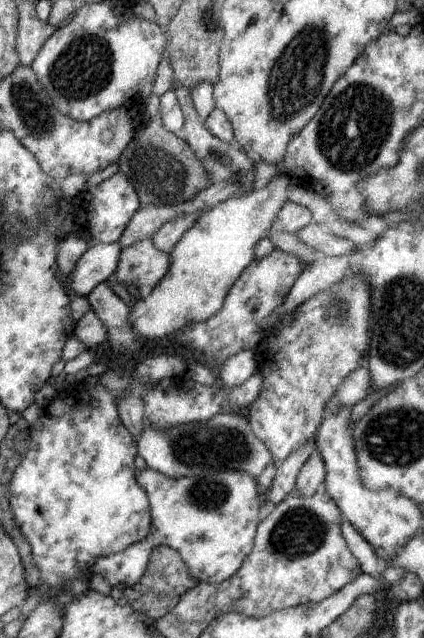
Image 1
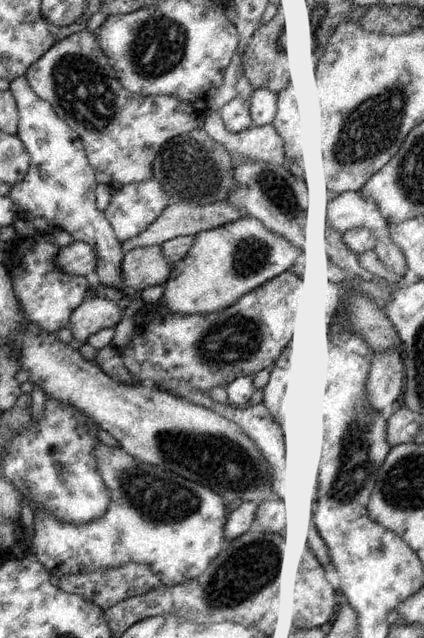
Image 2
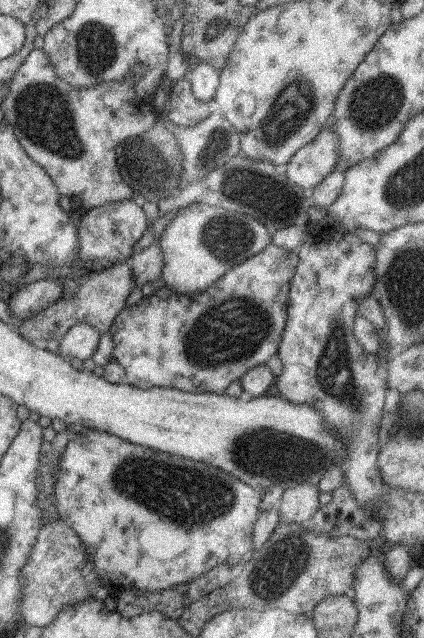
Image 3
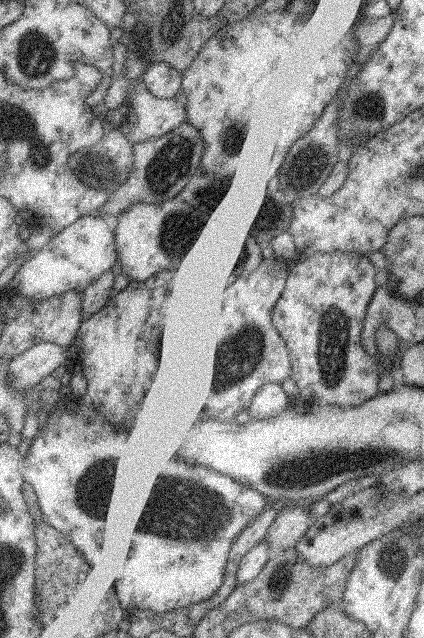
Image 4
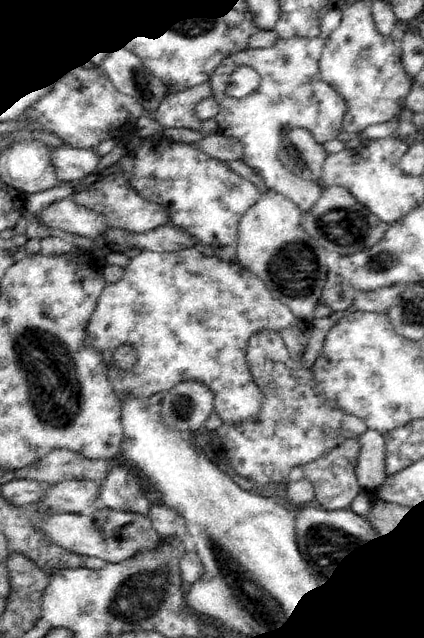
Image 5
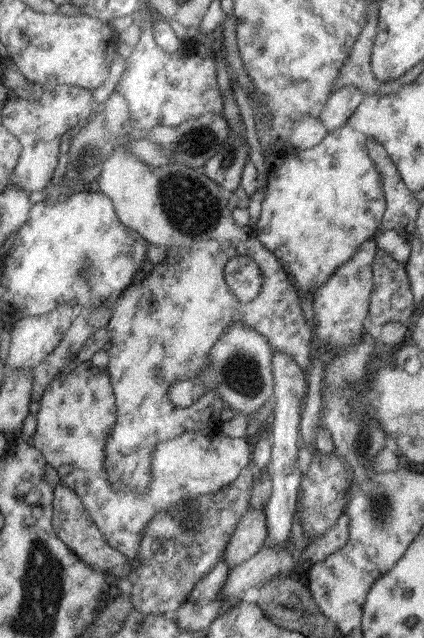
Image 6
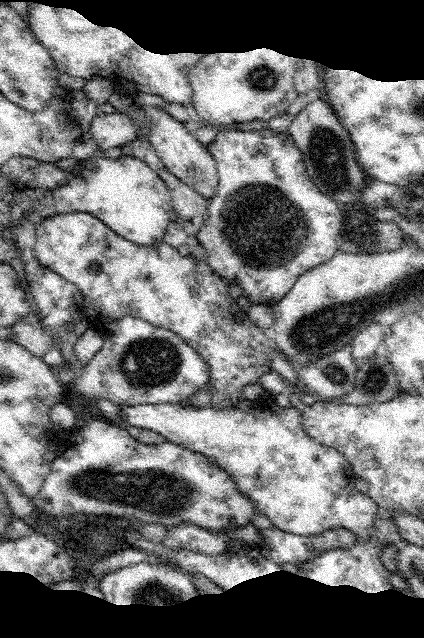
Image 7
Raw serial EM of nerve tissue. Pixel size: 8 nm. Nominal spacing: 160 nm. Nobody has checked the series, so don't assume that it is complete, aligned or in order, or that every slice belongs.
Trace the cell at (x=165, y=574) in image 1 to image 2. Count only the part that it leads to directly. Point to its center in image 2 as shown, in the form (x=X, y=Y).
(x=106, y=589)

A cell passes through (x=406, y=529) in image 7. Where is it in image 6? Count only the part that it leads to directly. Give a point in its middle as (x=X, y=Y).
(x=344, y=102)

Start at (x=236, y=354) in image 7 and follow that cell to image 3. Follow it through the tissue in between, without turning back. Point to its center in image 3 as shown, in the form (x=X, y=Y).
(x=201, y=343)

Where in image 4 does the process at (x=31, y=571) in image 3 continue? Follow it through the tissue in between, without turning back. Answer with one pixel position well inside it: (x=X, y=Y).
(x=68, y=594)

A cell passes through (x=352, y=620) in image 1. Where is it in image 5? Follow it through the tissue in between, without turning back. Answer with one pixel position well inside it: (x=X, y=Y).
(x=23, y=612)

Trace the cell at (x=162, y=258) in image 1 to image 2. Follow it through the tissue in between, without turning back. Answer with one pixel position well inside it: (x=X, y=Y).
(x=142, y=267)

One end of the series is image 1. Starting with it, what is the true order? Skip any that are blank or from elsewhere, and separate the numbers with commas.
1, 2, 3, 4, 5, 6, 7

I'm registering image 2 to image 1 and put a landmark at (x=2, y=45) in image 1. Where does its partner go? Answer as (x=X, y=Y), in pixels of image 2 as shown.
(x=61, y=14)

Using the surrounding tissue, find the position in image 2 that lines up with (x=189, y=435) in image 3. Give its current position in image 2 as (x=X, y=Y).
(x=173, y=436)

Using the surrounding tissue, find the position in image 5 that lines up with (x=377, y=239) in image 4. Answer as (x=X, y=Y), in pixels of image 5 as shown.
(x=386, y=413)

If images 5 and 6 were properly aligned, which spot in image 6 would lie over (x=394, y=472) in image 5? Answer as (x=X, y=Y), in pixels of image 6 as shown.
(x=414, y=237)

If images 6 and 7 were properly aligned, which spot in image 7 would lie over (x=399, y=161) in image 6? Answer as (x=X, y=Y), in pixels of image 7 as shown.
(x=325, y=549)

